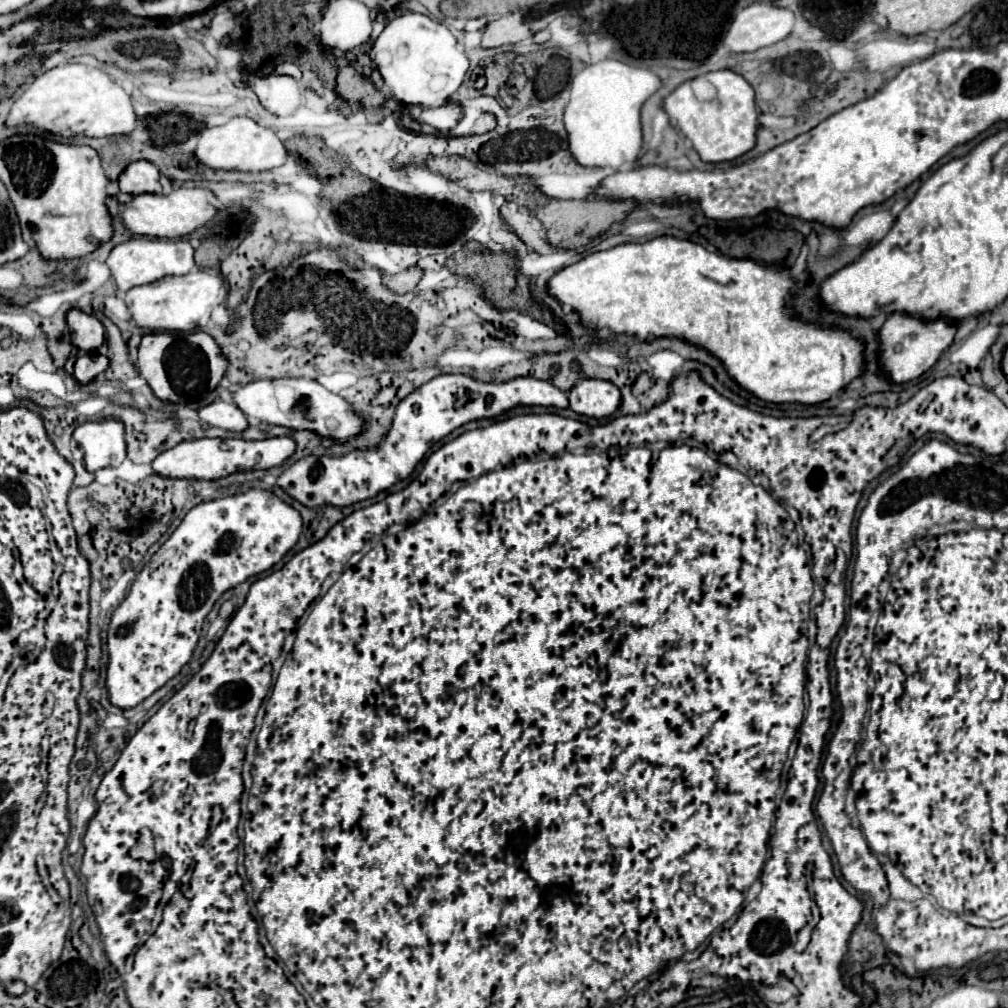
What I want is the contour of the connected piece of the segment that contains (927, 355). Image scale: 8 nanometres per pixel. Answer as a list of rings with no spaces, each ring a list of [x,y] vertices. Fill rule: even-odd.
[[[893,312],[879,330],[881,352],[883,352],[881,368],[889,372],[889,378],[897,384],[919,378],[925,370],[929,370],[939,360],[941,352],[953,344],[957,328],[959,328],[957,322],[943,316],[933,320],[923,320],[903,312]]]

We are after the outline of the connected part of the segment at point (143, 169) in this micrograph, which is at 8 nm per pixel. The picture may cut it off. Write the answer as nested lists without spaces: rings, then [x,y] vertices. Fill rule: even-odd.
[[[147,160],[131,162],[119,176],[119,190],[125,194],[145,194],[145,192],[159,194],[161,192],[159,170]]]

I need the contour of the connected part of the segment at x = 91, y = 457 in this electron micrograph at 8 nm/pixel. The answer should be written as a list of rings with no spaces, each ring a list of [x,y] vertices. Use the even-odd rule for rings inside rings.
[[[117,418],[85,422],[75,428],[73,438],[85,448],[85,468],[89,472],[119,466],[127,456],[125,426]]]

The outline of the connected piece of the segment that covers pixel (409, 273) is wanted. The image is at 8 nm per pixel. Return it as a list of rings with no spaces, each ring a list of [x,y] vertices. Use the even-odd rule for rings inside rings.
[[[411,266],[399,274],[385,274],[383,284],[389,290],[395,290],[397,294],[405,294],[405,292],[411,292],[421,278],[423,278],[423,270],[417,266]]]

